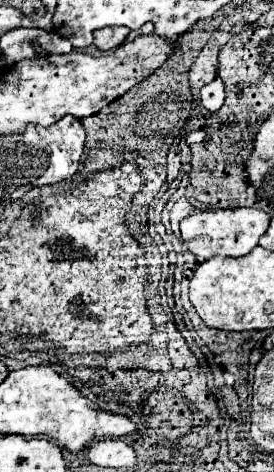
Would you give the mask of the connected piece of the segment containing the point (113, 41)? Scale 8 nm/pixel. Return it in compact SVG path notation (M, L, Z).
M104 27L104 29L98 29L98 31L94 31L94 45L98 49L118 47L120 43L124 43L128 33L130 33L128 27Z

